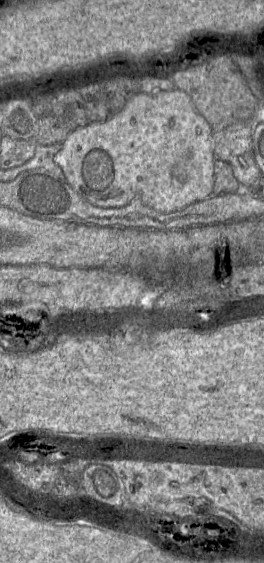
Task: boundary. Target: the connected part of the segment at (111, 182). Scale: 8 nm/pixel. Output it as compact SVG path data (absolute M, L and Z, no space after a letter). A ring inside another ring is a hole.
M177 88L157 93L138 93L132 96L119 112L112 114L106 121L89 123L71 131L62 142L61 149L54 156L54 162L62 169L66 182L92 205L103 208L117 208L126 206L134 198L139 198L145 205L160 213L175 212L194 202L210 197L214 186L214 161L213 129L211 125L197 112L191 97Z

